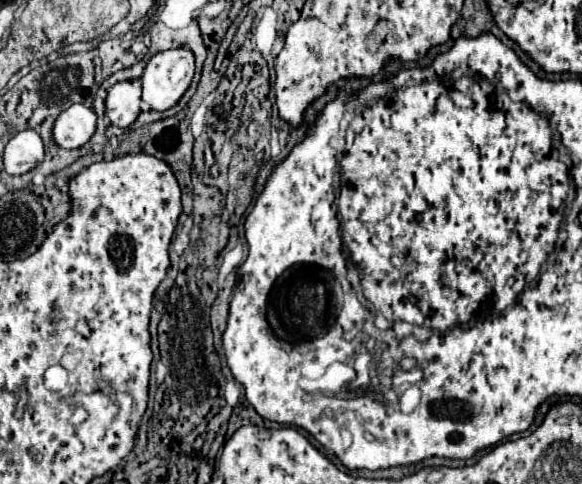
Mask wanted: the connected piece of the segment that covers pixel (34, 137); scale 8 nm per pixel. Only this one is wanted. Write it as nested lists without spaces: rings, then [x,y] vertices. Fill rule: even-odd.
[[[23,130],[15,134],[3,152],[5,172],[11,176],[33,170],[43,160],[43,142],[35,130]]]

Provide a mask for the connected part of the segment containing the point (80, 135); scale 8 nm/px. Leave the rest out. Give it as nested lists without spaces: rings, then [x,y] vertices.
[[[73,104],[57,116],[57,122],[53,126],[53,140],[61,148],[79,148],[93,136],[95,126],[95,112],[85,104]]]

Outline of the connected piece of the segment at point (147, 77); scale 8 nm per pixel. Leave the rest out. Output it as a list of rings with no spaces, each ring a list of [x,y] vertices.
[[[189,48],[157,52],[149,58],[143,76],[143,100],[151,110],[163,112],[179,102],[193,80],[195,58]]]

